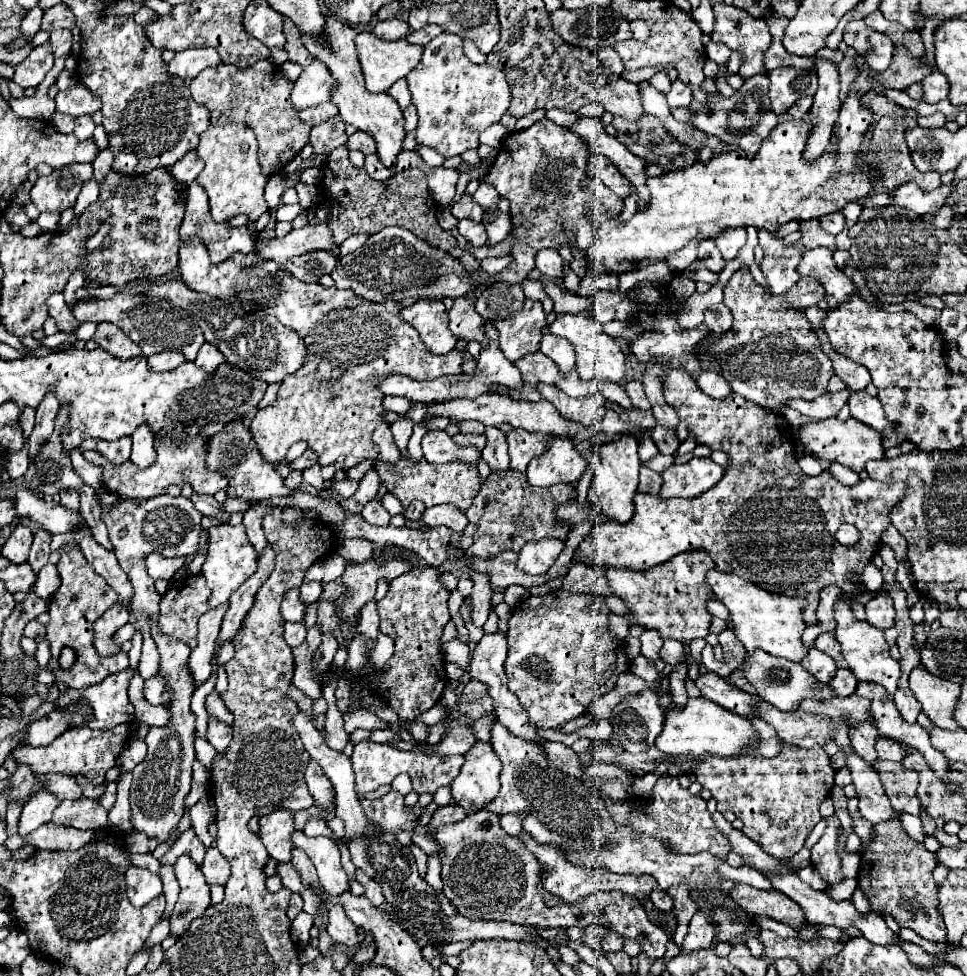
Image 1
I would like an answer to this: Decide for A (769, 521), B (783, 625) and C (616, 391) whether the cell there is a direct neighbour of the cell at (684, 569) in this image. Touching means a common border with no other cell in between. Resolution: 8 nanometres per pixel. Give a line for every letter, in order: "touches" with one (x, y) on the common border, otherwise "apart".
A: touches (673, 557)
B: touches (709, 585)
C: apart

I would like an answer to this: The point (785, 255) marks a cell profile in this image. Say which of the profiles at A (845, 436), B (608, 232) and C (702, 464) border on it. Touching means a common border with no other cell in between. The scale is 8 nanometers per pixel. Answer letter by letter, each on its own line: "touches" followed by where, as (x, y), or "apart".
A: apart
B: touches (767, 230)
C: apart

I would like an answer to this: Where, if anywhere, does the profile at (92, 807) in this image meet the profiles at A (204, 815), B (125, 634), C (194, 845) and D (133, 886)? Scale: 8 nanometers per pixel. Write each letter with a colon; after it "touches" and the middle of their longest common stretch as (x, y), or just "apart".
A: apart
B: apart
C: apart
D: apart

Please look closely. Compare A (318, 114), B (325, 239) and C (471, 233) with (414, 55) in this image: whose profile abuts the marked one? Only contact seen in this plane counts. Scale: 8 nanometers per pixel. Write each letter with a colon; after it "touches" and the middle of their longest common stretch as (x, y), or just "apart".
A: apart
B: apart
C: apart

